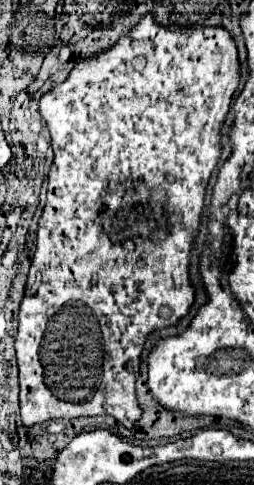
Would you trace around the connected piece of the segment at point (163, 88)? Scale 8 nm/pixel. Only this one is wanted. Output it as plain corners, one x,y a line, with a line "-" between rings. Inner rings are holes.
152,16
142,18
136,28
120,38
116,46
96,58
88,58
76,64
76,68
70,72
66,82
58,84
54,90
44,94
40,98
40,114
48,124
50,136
52,136
52,148
54,148
54,164
50,170
50,184
48,184
48,200
38,224
36,232
36,252
32,258
30,274
28,274
28,284
26,284
26,294
20,304
20,324
18,324
18,336
16,336
16,358
18,358
18,368
20,368
20,414
22,414
22,424
24,426
34,426
52,418
60,418
60,412
64,412
64,418
82,418
82,416
100,416
100,414
110,414
118,422
122,422
126,428
132,428
132,424
142,416
142,410
136,402
136,376
138,376
138,366
140,366
140,352
146,342
146,334
172,326
182,318
192,300
194,300
194,288
190,286
189,265
190,265
190,244
194,236
198,234
198,224
200,224
200,214
202,214
202,200
204,200
204,190
208,184
208,178
212,170
218,164
220,158
220,140
218,140
218,122
224,120
228,108
230,108
230,98
234,90
238,88
238,52
234,46
234,40
230,34
226,34
224,28
202,28
198,32
192,30
182,30
182,32
170,32
162,26
158,26
-
166,174
182,174
182,178
176,178
172,184
168,182
-
120,184
126,184
134,190
138,186
144,186
148,190
148,198
134,204
130,212
142,212
146,218
162,218
168,214
166,222
162,228
152,228
148,236
134,236
134,238
120,238
112,240
110,234
102,226
102,212
106,210
106,194
108,190
116,190
-
162,308
170,310
170,316
164,318
160,312
-
64,388
96,388
92,398
88,402
68,402
64,400

